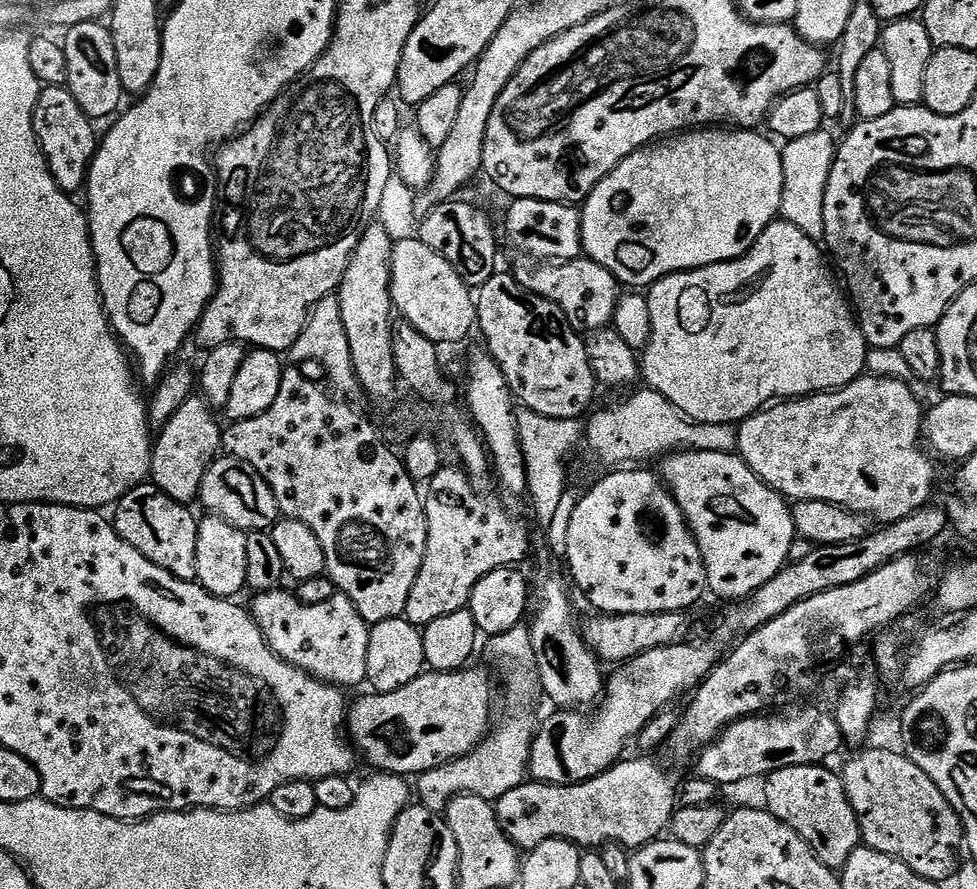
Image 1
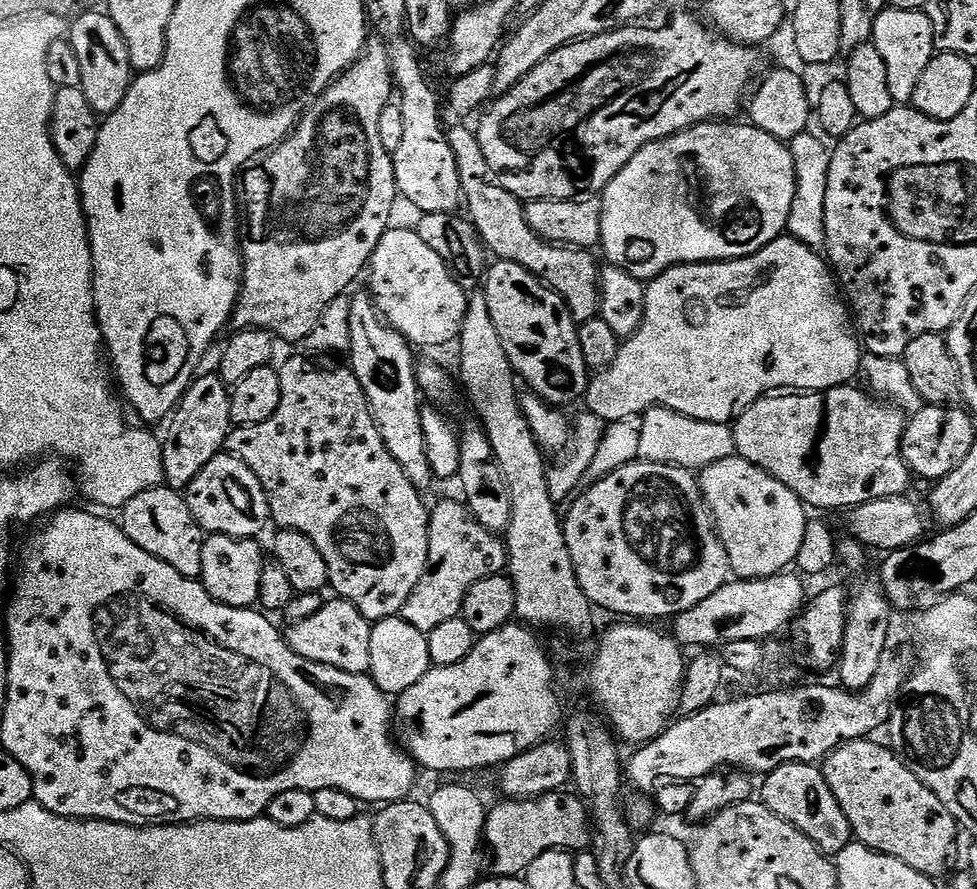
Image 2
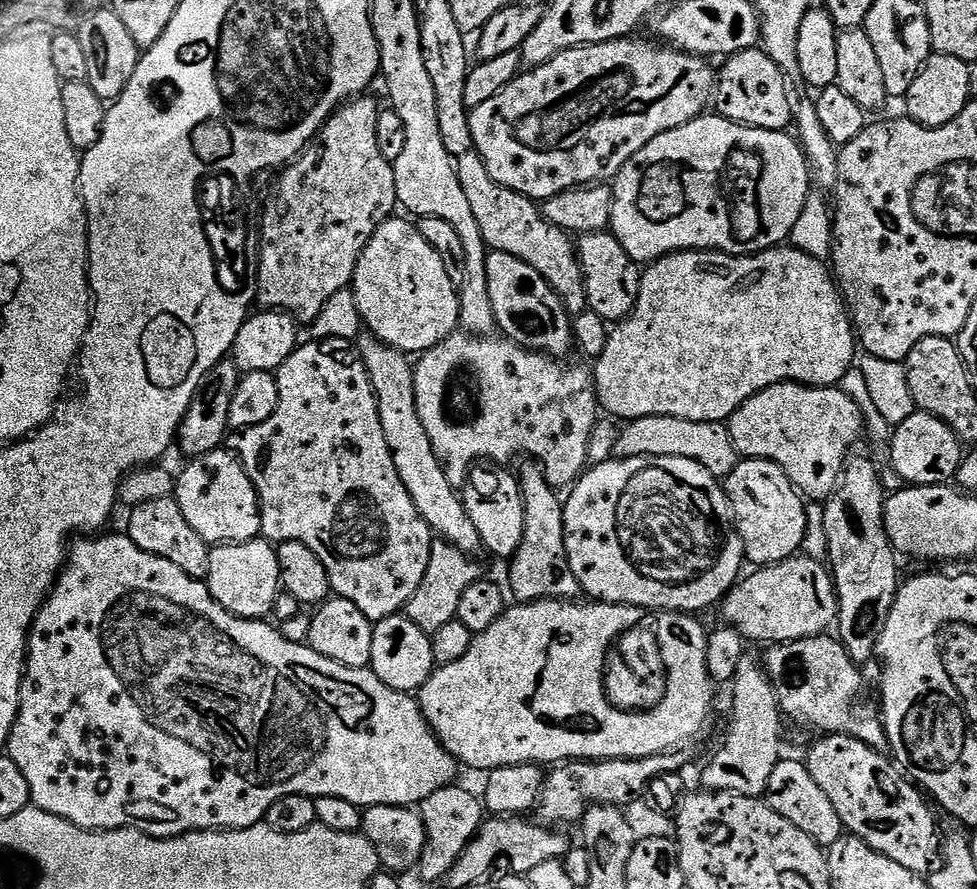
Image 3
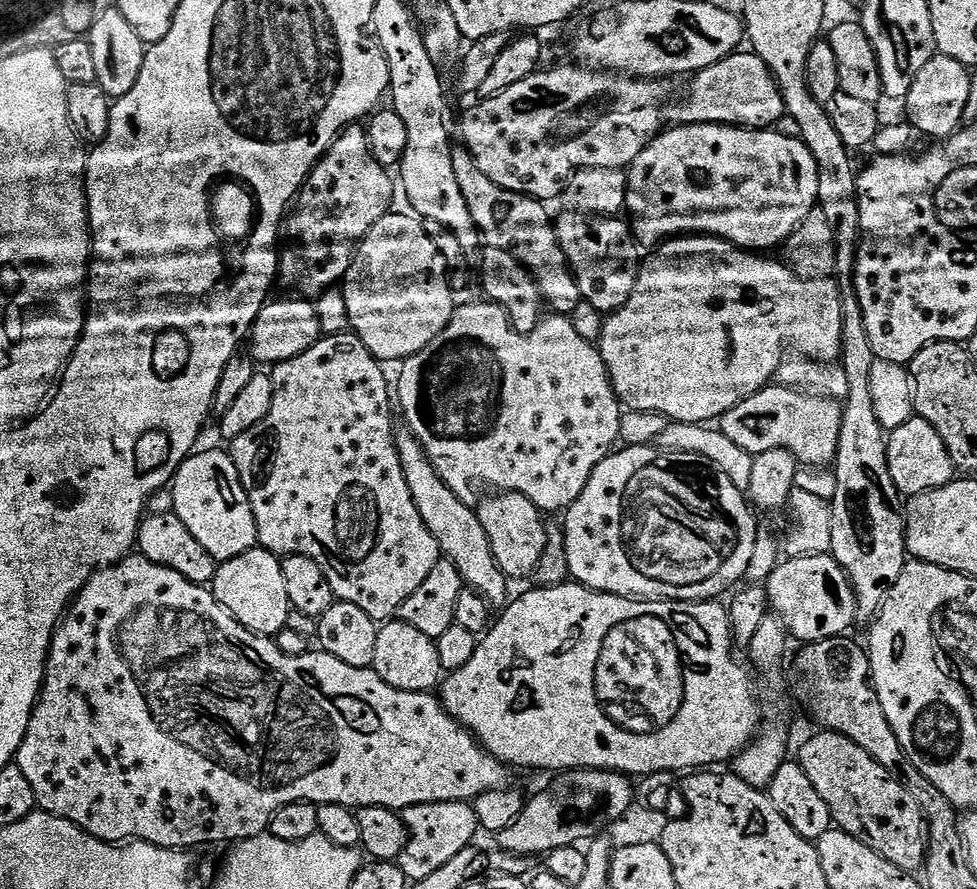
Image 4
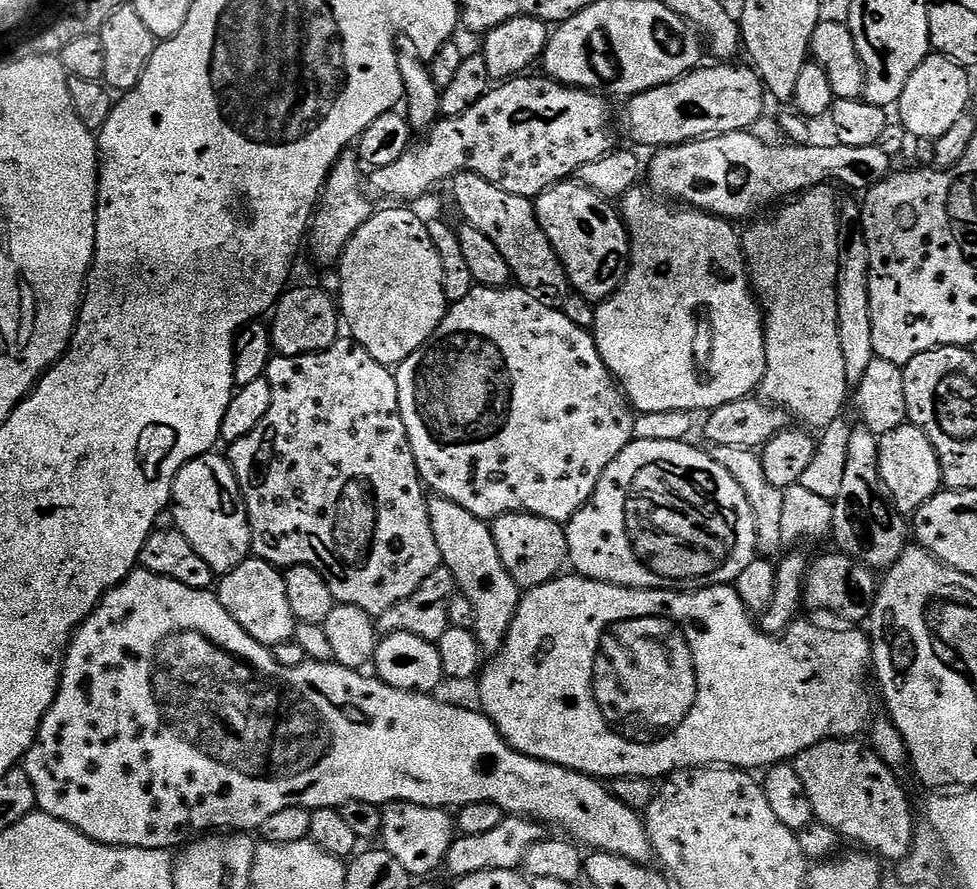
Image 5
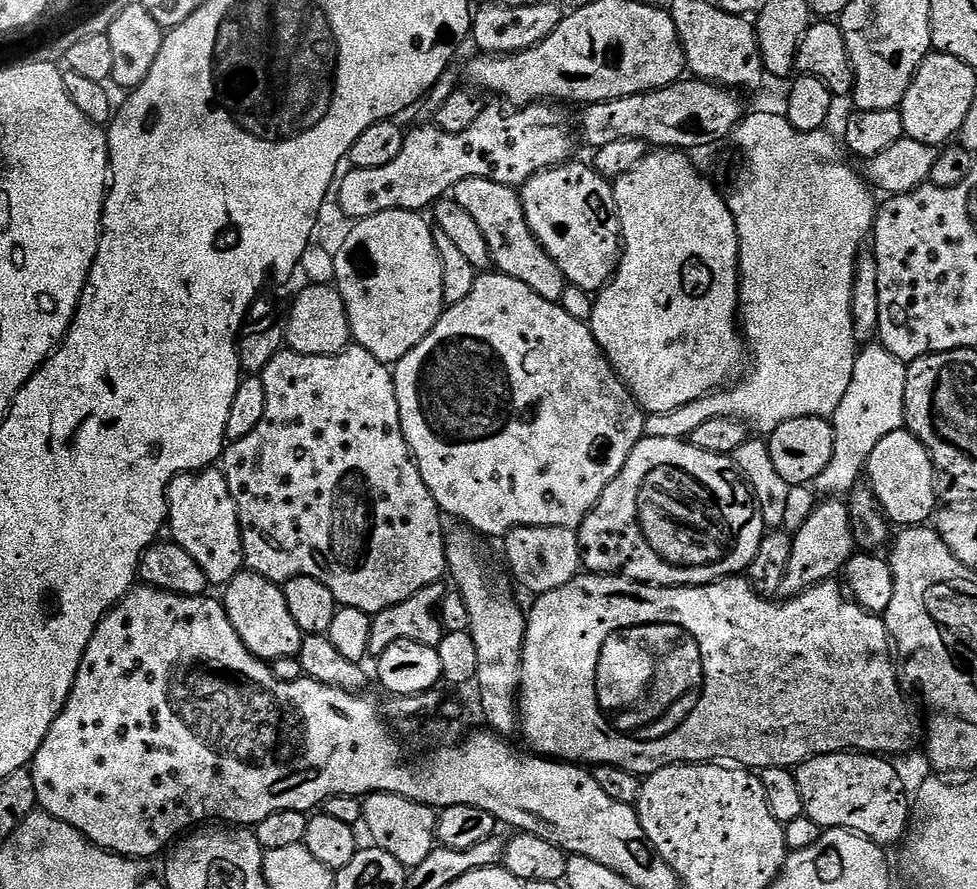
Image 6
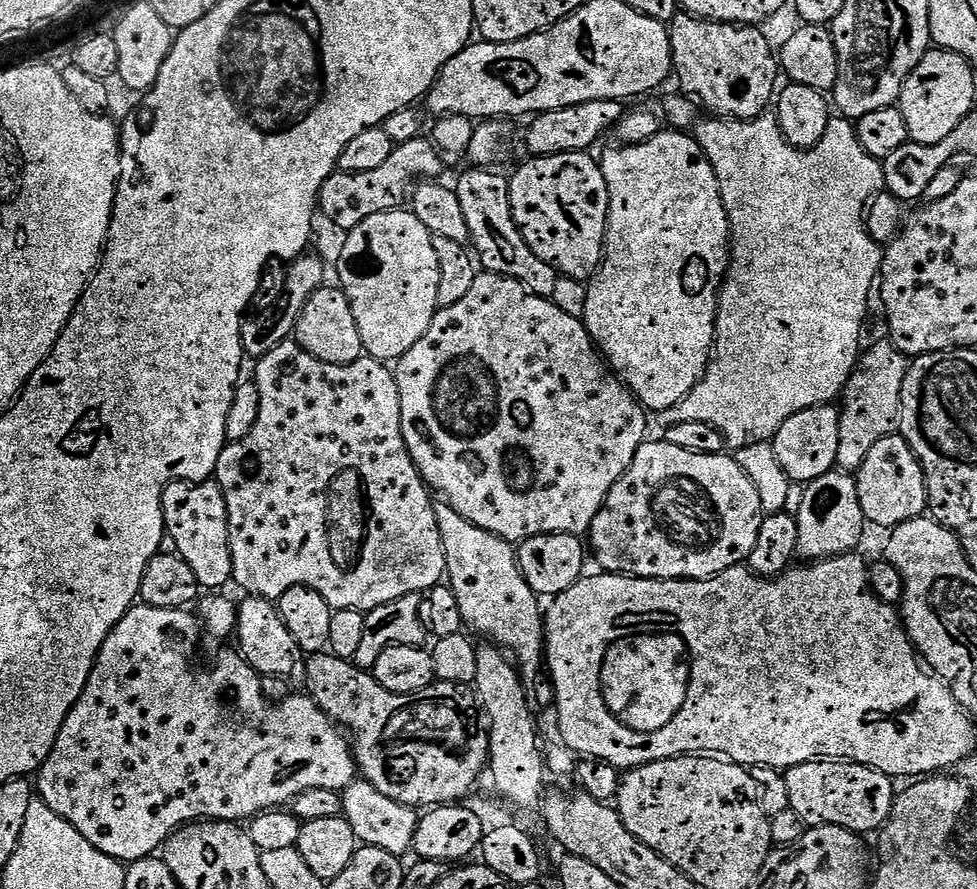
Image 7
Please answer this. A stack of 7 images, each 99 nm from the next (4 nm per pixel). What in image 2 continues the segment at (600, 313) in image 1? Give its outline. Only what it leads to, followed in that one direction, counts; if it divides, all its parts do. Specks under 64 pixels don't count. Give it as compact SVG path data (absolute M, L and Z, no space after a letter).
M456 126L460 128L447 129L446 135L450 142L450 150L454 150L454 162L458 166L458 178L460 179L460 191L462 193L462 204L466 211L467 219L471 220L476 227L476 232L480 236L480 241L484 243L485 249L489 253L493 252L496 260L505 260L506 262L518 262L518 266L522 266L526 270L530 270L530 274L538 277L543 284L553 288L562 298L562 302L566 302L566 306L570 310L572 320L576 325L582 325L591 320L597 319L600 310L600 270L601 265L596 264L596 260L592 257L591 251L583 248L570 248L559 244L550 244L547 240L541 238L531 226L526 222L524 217L524 204L514 194L510 194L495 179L490 178L488 171L488 163L486 162L486 154L482 154L482 146L478 139L477 133L472 132L468 126Z

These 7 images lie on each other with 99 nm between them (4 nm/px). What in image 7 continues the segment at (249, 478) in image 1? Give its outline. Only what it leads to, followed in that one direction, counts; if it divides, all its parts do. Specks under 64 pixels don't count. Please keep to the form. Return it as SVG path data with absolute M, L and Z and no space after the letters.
M215 479L201 480L195 484L189 480L176 480L167 484L162 498L164 526L167 539L175 555L181 556L198 574L198 582L204 590L224 590L233 583L230 554L230 530L226 514L226 498Z

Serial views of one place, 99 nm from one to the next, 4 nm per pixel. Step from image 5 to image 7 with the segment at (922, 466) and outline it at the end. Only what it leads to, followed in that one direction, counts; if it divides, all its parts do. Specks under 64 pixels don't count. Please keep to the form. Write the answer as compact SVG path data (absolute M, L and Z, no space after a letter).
M893 434L882 438L882 442L878 442L870 449L870 454L866 454L866 462L862 462L854 475L858 486L858 502L869 525L877 524L883 530L891 530L902 522L910 522L928 512L924 468L903 436Z

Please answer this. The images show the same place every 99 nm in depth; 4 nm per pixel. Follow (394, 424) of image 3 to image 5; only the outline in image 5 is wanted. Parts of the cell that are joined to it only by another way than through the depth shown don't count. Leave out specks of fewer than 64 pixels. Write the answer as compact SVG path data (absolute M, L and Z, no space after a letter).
M443 498L429 499L428 513L430 530L434 530L434 542L438 542L438 554L443 567L454 574L459 595L470 598L470 606L474 606L474 631L480 647L485 653L495 654L504 644L514 622L522 590L514 578L510 578L510 570L502 566L498 546L494 546L494 534L485 521L470 514L470 510L462 510L458 502Z

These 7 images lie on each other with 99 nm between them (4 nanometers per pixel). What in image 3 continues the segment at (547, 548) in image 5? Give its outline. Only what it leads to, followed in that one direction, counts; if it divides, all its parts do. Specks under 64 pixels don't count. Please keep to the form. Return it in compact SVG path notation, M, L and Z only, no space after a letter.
M477 462L468 469L466 487L463 489L465 492L462 492L466 514L470 514L474 530L478 530L483 551L505 558L515 556L518 548L522 546L522 536L526 530L526 510L520 481L515 471L507 472L508 470L502 464Z

